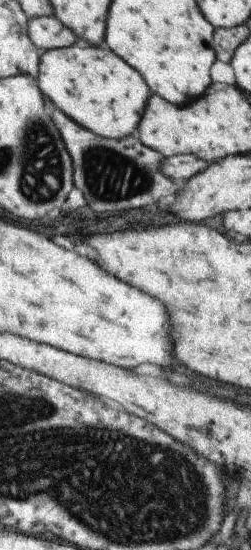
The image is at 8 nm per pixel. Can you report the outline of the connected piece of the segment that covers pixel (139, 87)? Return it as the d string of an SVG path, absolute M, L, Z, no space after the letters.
M69 45L40 52L35 80L42 95L64 115L108 140L119 140L136 132L138 111L144 109L150 95L142 77L102 45Z

